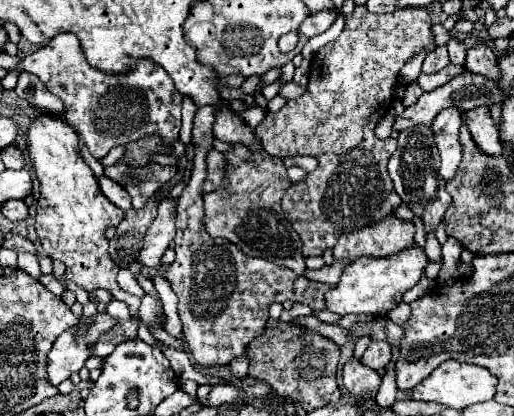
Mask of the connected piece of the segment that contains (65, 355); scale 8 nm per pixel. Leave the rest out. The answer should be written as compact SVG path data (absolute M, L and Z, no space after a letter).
M107 312L95 314L93 324L87 328L83 336L75 336L77 328L65 330L53 344L49 352L49 382L53 386L59 386L63 380L71 378L71 374L79 372L85 366L85 360L91 356L91 346L97 342L101 334L111 330L119 320L111 318Z

